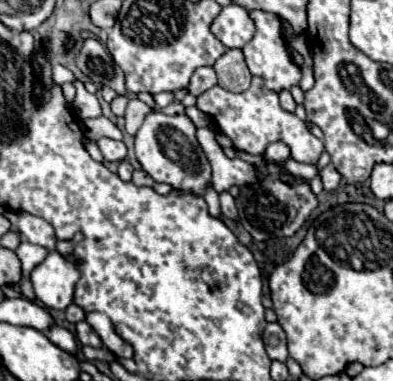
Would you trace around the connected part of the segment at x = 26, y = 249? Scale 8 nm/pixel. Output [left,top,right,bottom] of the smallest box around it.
[17,241,47,277]

